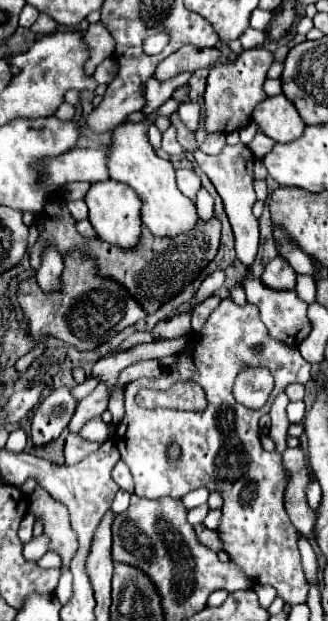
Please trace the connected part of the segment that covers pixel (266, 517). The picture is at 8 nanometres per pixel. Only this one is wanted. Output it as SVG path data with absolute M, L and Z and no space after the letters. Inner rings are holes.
M225 297L225 299L219 303L219 307L209 315L209 319L205 321L203 329L193 337L193 341L189 341L189 343L177 353L177 359L179 359L179 363L169 365L169 367L181 367L181 375L183 375L183 377L193 379L193 381L197 381L199 385L207 385L207 391L205 391L205 395L207 395L207 409L205 409L205 411L143 409L143 407L139 407L139 405L135 403L135 397L133 397L133 401L127 401L127 397L125 397L125 417L123 417L123 421L121 421L121 423L117 425L117 429L115 429L113 443L117 445L117 449L119 449L119 453L121 453L121 459L129 465L129 469L131 469L131 473L133 473L135 493L141 495L141 497L147 497L147 499L157 499L157 497L163 497L163 495L169 495L169 497L173 497L173 499L181 499L185 493L189 493L189 491L193 491L193 489L199 489L199 487L205 487L205 489L209 489L209 491L219 491L221 497L223 497L223 525L219 527L219 537L221 537L221 541L223 541L223 551L229 555L229 559L231 559L233 563L237 563L237 565L245 571L245 575L247 575L251 581L255 581L255 583L265 583L265 585L275 587L275 589L277 589L277 595L279 595L287 605L305 603L305 601L307 601L307 593L309 593L309 585L307 585L307 581L305 581L303 567L301 567L301 555L299 555L299 547L297 547L297 529L291 525L291 521L289 521L289 517L287 517L287 513L285 513L285 507L283 507L283 493L285 493L285 485L289 483L289 471L283 469L283 465L281 465L281 455L279 455L279 453L267 453L267 451L261 447L261 441L259 441L259 419L261 419L265 413L269 413L273 399L275 399L281 391L285 391L287 385L291 385L291 383L303 383L303 385L305 385L305 383L309 381L311 365L301 357L299 349L289 349L289 347L285 347L283 343L279 343L279 341L275 341L275 339L269 337L267 327L265 327L263 321L259 319L259 313L257 313L257 307L255 307L255 305L245 303L245 305L241 307L241 305L235 305L231 297ZM245 365L247 365L247 367L249 367L249 365L255 365L255 367L261 365L261 367L267 367L267 369L275 375L273 393L269 395L269 401L267 401L261 409L245 409L245 405L239 405L239 403L235 401L235 397L233 397L233 381L235 381L235 375L237 375ZM169 445L177 445L177 447L179 447L179 457L177 457L175 461L169 459L169 453L167 453Z

